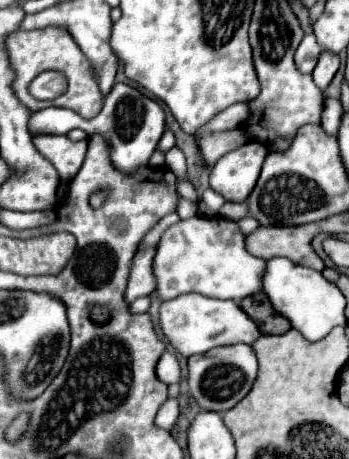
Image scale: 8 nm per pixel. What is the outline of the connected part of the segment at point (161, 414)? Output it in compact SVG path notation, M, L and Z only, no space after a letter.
M167 398L165 404L159 408L157 416L155 416L155 424L159 428L165 428L165 430L171 430L171 426L175 424L179 416L179 408L177 408L177 400L175 398Z

